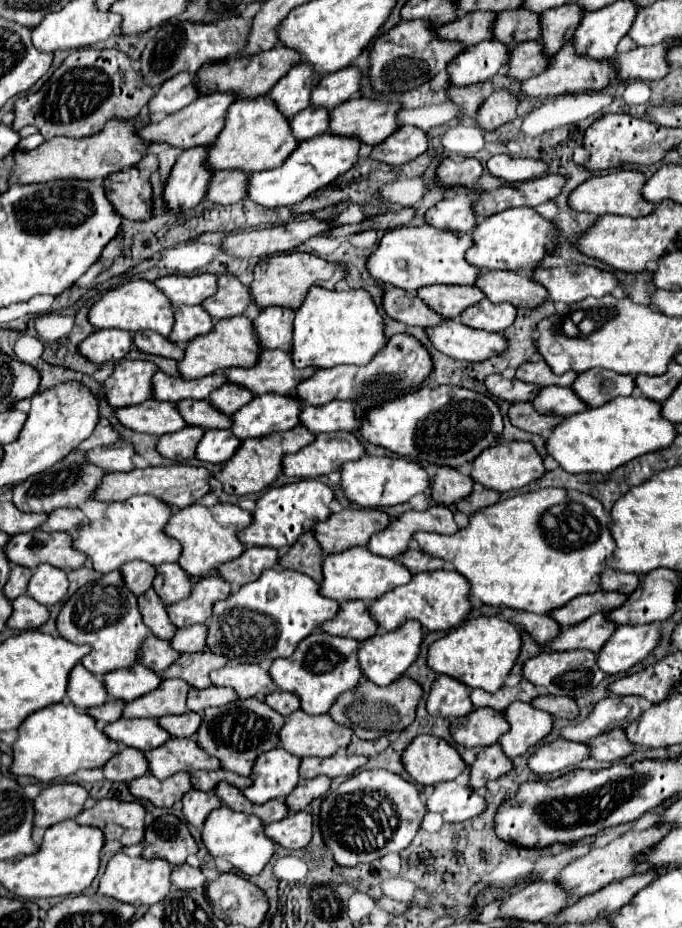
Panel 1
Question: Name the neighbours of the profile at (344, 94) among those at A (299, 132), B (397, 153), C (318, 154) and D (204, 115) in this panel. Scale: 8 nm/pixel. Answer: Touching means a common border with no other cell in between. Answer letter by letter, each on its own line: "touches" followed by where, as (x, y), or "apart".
A: touches (320, 106)
B: apart
C: apart
D: apart

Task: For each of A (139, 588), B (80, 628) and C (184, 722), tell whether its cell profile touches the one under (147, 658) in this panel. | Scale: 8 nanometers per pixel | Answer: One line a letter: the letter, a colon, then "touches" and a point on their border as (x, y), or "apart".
A: apart
B: touches (141, 647)
C: apart

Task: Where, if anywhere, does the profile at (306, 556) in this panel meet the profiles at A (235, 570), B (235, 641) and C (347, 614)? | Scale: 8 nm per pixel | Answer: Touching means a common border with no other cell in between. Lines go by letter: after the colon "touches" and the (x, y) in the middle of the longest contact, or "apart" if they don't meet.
A: touches (279, 559)
B: touches (301, 572)
C: apart

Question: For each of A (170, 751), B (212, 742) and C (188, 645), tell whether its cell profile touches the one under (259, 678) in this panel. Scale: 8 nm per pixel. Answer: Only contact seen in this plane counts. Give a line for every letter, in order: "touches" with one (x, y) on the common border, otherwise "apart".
A: apart
B: touches (251, 697)
C: apart

